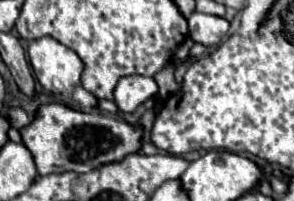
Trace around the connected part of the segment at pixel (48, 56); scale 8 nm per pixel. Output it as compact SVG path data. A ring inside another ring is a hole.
M45 35L45 37L39 37L39 39L33 39L27 47L27 57L31 55L31 67L35 71L35 77L37 81L51 93L59 93L67 99L67 103L75 105L75 101L71 101L71 93L73 89L81 83L81 59L77 57L77 53L73 53L69 47L61 45L57 39Z

